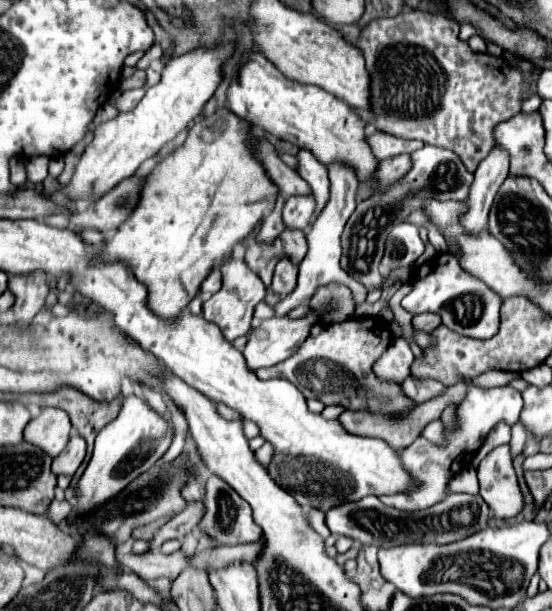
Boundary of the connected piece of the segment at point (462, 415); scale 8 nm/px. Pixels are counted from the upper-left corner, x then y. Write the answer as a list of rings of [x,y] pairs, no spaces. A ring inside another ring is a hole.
[[[493,388],[493,390],[469,390],[465,402],[457,408],[457,426],[453,430],[445,430],[445,446],[439,446],[435,442],[425,440],[419,436],[409,448],[401,452],[401,464],[403,468],[411,468],[411,480],[415,482],[415,490],[403,492],[403,494],[389,494],[389,496],[379,496],[387,506],[393,506],[397,510],[423,510],[429,508],[437,502],[441,502],[447,496],[449,482],[453,476],[461,472],[471,463],[477,450],[485,442],[487,434],[499,424],[505,422],[513,426],[519,420],[519,412],[523,408],[523,398],[515,388]]]

